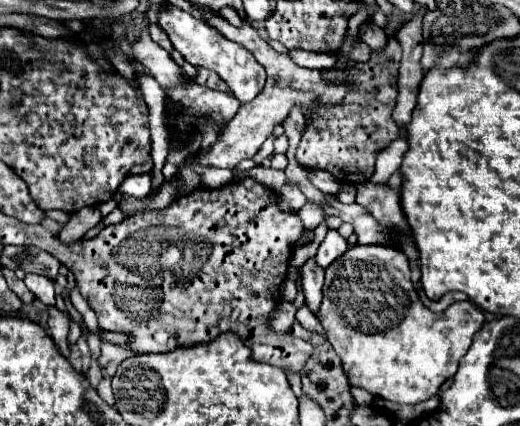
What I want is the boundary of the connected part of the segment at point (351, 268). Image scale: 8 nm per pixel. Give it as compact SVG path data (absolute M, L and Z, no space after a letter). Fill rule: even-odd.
M381 244L355 246L325 270L323 302L317 320L327 332L327 340L339 354L351 386L365 388L397 404L419 404L433 398L441 384L455 376L459 358L469 350L473 334L483 326L485 316L471 302L455 302L445 312L433 314L419 298L411 282L409 260L401 250Z

